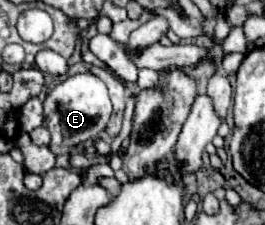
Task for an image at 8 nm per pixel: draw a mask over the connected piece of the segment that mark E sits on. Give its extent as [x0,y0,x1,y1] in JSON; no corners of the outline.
[43,72,111,154]

